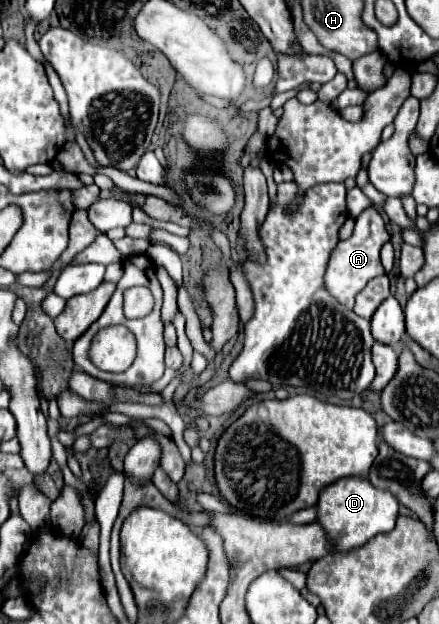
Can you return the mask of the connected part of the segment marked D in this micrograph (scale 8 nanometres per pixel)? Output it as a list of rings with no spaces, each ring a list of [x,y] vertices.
[[[348,477],[348,479],[338,479],[320,491],[316,511],[318,511],[316,523],[324,527],[328,541],[332,541],[328,549],[332,553],[334,551],[348,553],[350,549],[366,545],[372,537],[394,529],[398,517],[398,501],[396,497],[392,497],[392,493],[372,487],[368,479]]]

